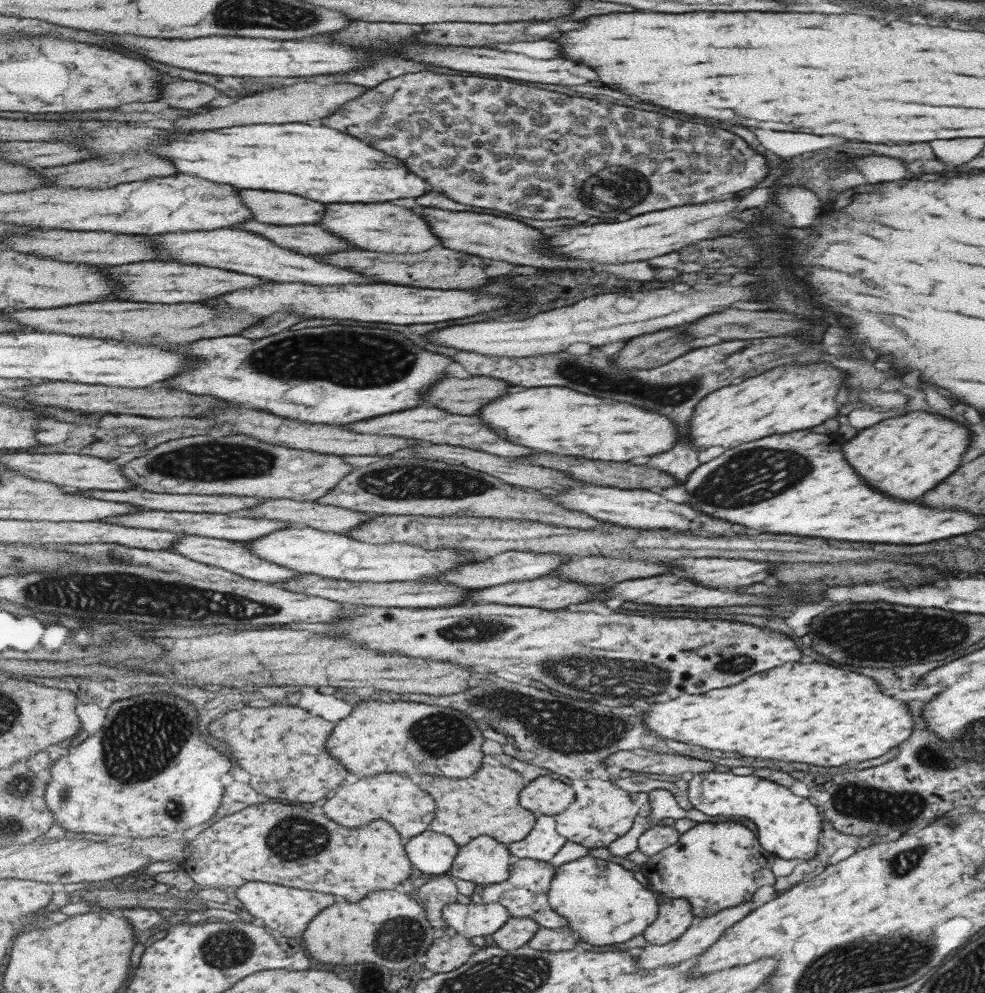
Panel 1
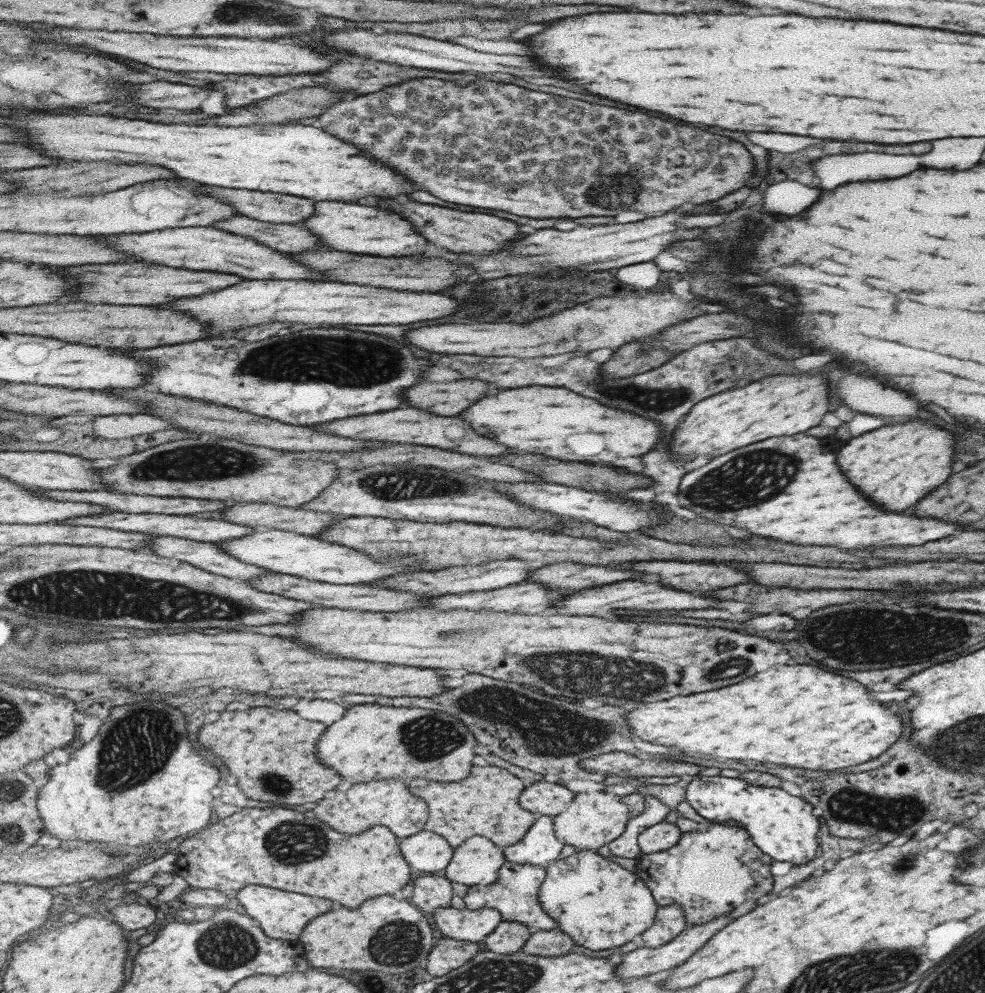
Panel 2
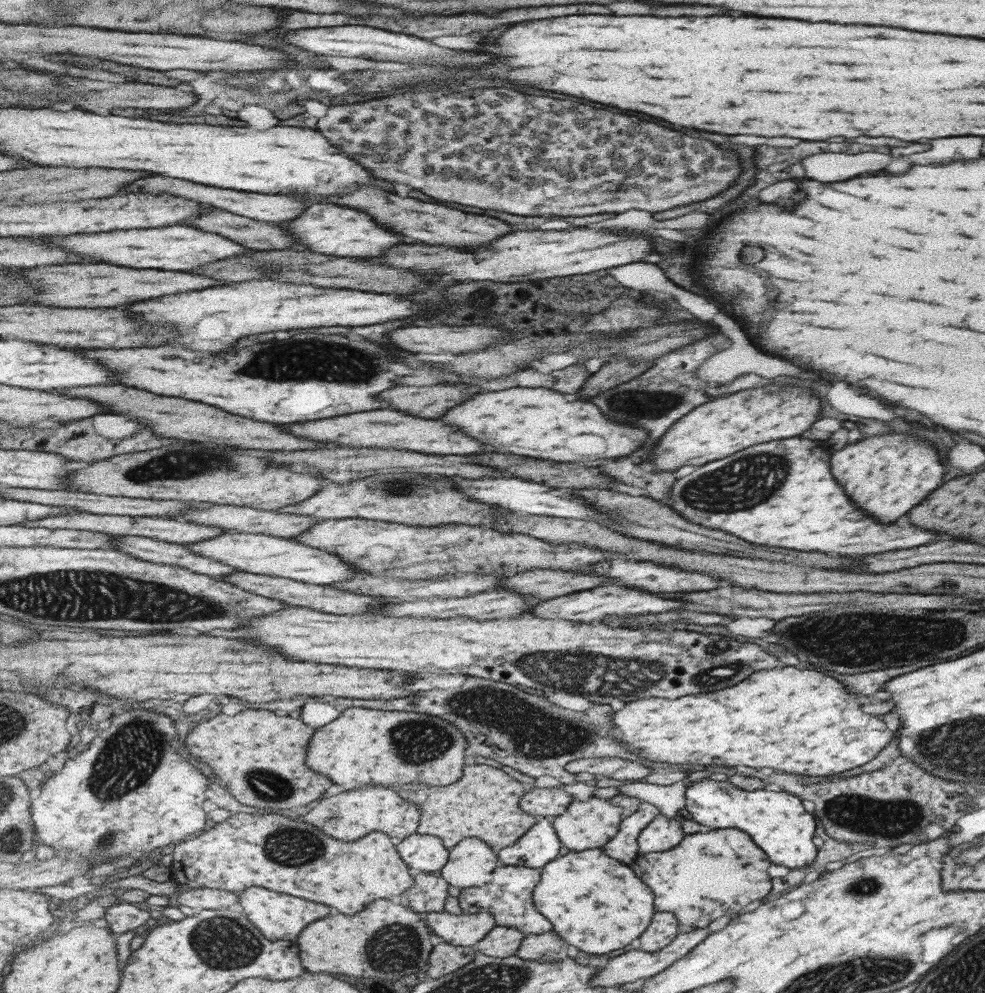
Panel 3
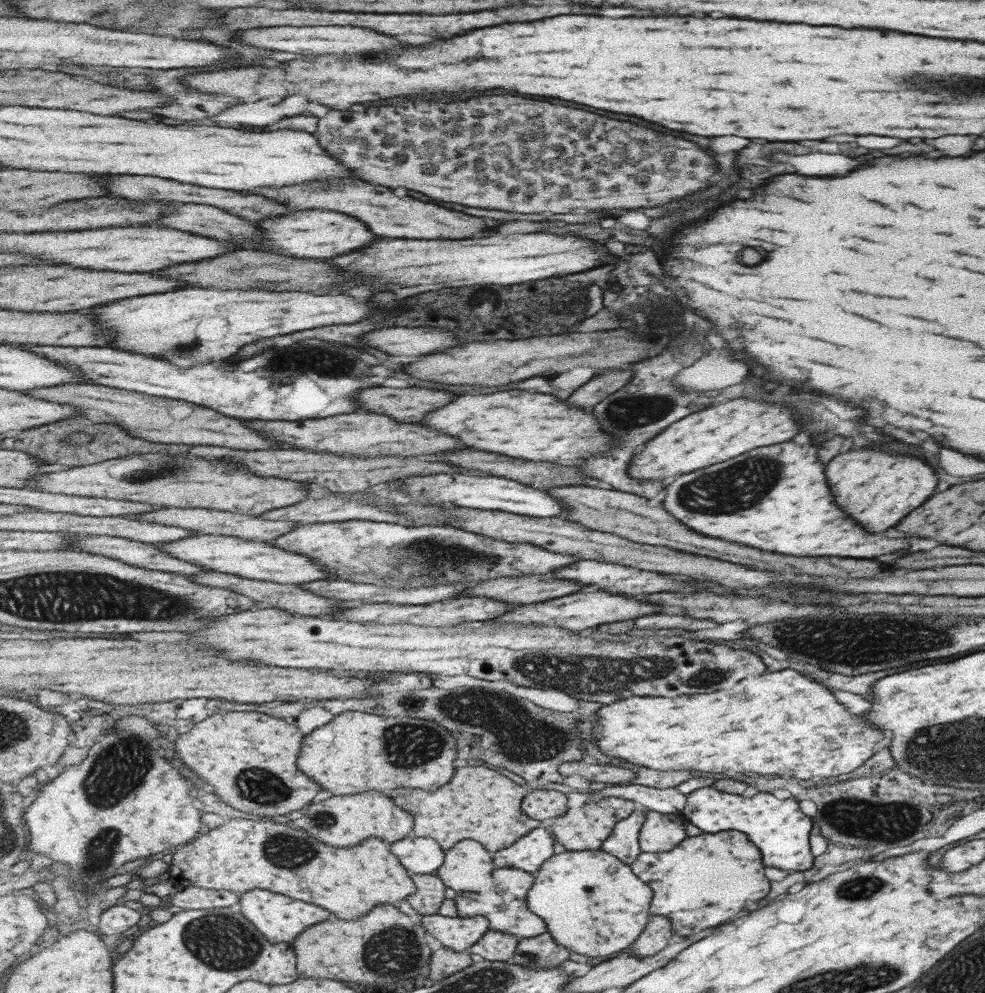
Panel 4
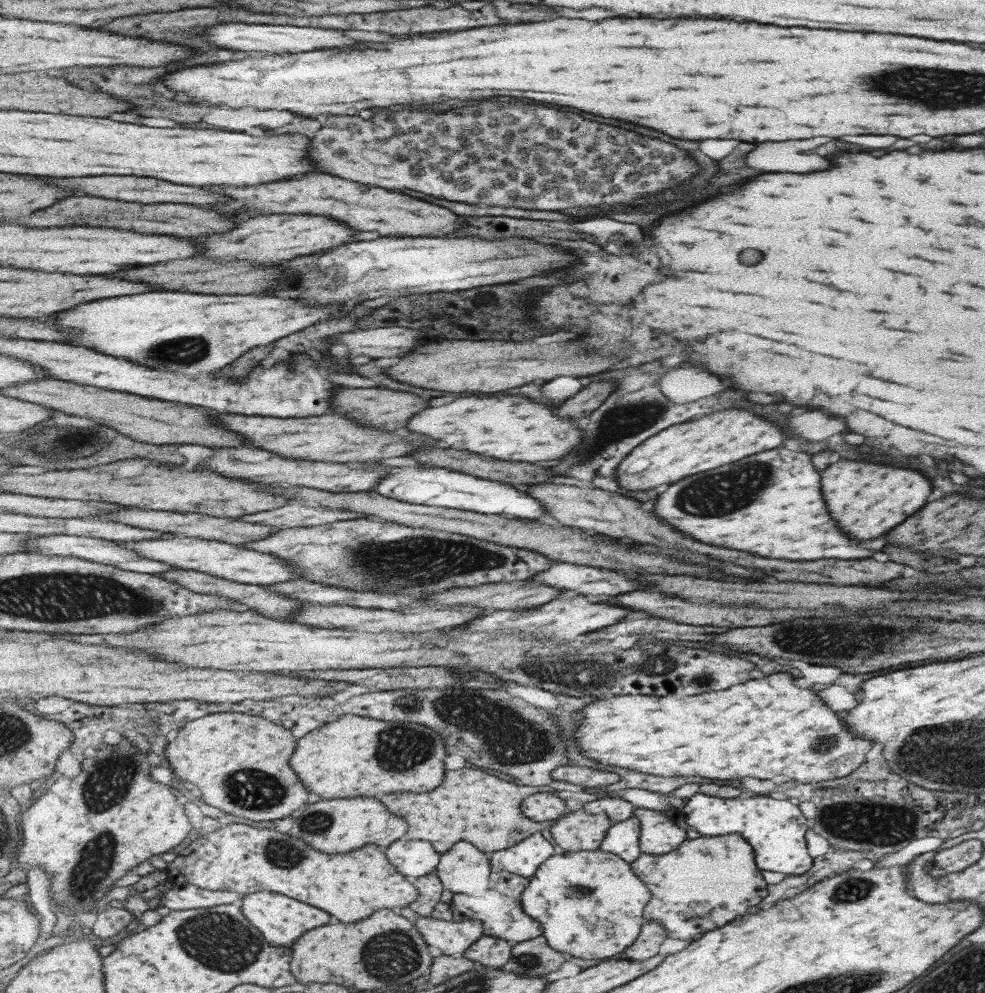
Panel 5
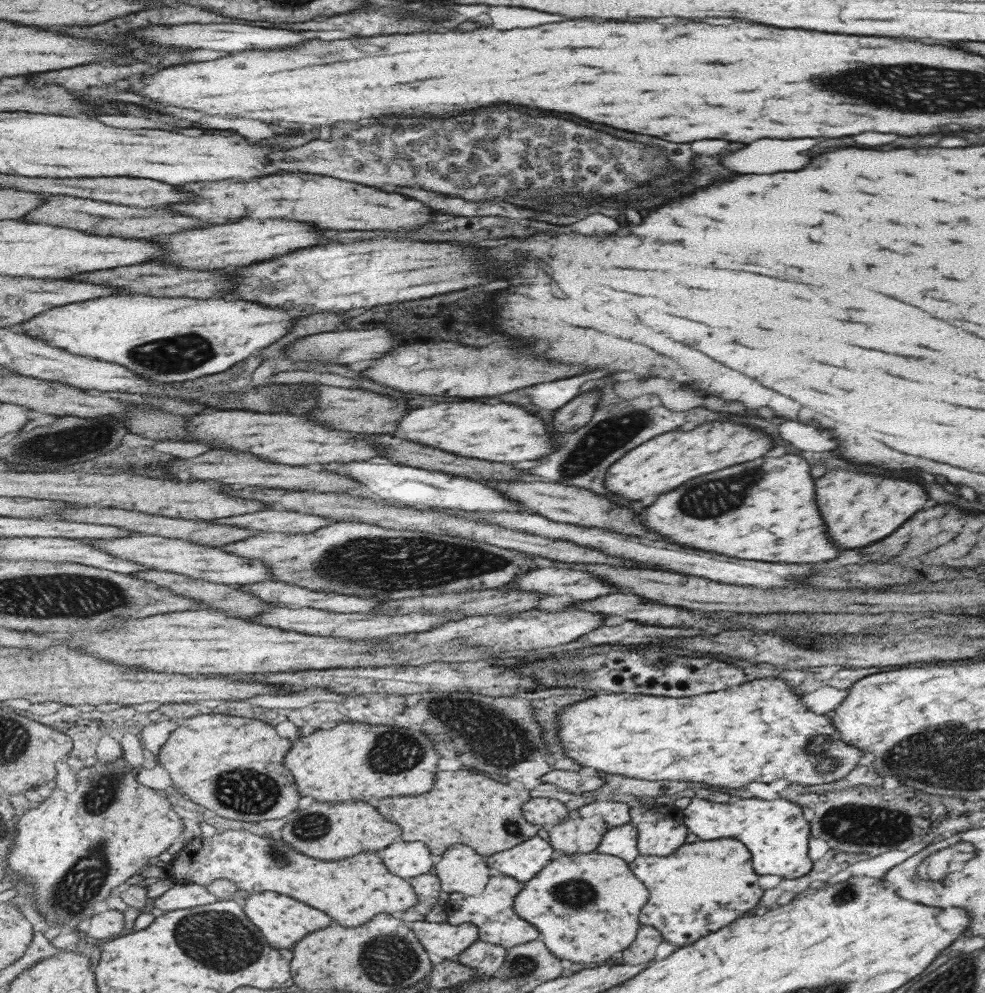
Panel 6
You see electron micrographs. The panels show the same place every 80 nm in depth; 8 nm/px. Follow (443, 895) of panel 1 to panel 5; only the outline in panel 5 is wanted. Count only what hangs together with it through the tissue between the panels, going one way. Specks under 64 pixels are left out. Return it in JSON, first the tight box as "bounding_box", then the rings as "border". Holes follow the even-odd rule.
{"bounding_box":[409,873,445,917],"border":[[[431,873],[425,877],[416,877],[412,881],[419,890],[419,897],[409,907],[420,917],[430,917],[431,912],[435,910],[435,906],[443,898],[445,886],[442,879],[437,874]]]}

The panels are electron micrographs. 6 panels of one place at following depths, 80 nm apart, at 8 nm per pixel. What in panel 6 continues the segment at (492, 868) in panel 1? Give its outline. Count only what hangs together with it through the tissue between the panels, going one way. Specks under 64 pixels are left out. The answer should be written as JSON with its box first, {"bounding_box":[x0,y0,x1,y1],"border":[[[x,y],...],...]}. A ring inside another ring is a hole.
{"bounding_box":[435,844,494,896],"border":[[[454,844],[437,860],[435,871],[442,881],[442,890],[447,893],[460,893],[475,896],[481,894],[489,876],[494,871],[473,846]]]}

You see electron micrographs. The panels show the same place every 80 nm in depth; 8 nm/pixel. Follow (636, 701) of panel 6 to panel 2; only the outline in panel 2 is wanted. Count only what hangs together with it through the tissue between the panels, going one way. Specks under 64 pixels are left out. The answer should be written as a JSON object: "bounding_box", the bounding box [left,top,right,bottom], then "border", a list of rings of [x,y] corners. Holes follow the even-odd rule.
{"bounding_box":[624,664,905,770],"border":[[[807,664],[773,665],[770,668],[721,690],[642,702],[639,707],[624,714],[624,721],[633,736],[665,746],[669,754],[681,752],[689,756],[695,752],[693,756],[703,754],[723,760],[755,760],[807,770],[839,770],[866,763],[883,754],[900,736],[905,735],[905,724],[899,724],[905,722],[903,718],[887,714],[883,704],[869,700],[867,690],[853,680]]]}

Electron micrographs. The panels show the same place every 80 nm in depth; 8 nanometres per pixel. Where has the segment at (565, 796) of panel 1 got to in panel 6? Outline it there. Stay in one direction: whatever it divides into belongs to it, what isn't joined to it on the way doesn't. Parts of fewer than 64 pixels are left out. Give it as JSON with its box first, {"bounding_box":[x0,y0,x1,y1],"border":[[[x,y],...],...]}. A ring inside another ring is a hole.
{"bounding_box":[523,797,570,829],"border":[[[536,797],[523,805],[526,819],[540,826],[547,826],[548,829],[555,825],[565,822],[570,815],[565,803],[553,798]]]}

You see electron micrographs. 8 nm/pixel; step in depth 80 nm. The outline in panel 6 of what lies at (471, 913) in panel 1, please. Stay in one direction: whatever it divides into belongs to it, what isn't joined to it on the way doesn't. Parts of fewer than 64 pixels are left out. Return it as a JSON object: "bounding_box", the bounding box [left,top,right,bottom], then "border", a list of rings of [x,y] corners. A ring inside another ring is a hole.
{"bounding_box":[412,921,480,960],"border":[[[415,921],[412,927],[427,951],[444,960],[458,958],[480,940],[479,927],[473,923],[455,926],[448,922]]]}

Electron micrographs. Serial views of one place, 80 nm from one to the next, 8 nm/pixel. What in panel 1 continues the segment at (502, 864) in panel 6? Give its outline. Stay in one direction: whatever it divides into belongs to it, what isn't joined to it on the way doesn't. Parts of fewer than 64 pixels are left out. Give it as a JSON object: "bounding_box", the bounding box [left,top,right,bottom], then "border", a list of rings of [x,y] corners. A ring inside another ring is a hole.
{"bounding_box":[508,815,567,860],"border":[[[539,815],[535,828],[522,841],[508,845],[513,856],[519,859],[551,860],[567,844],[567,838],[555,830],[555,816]]]}

